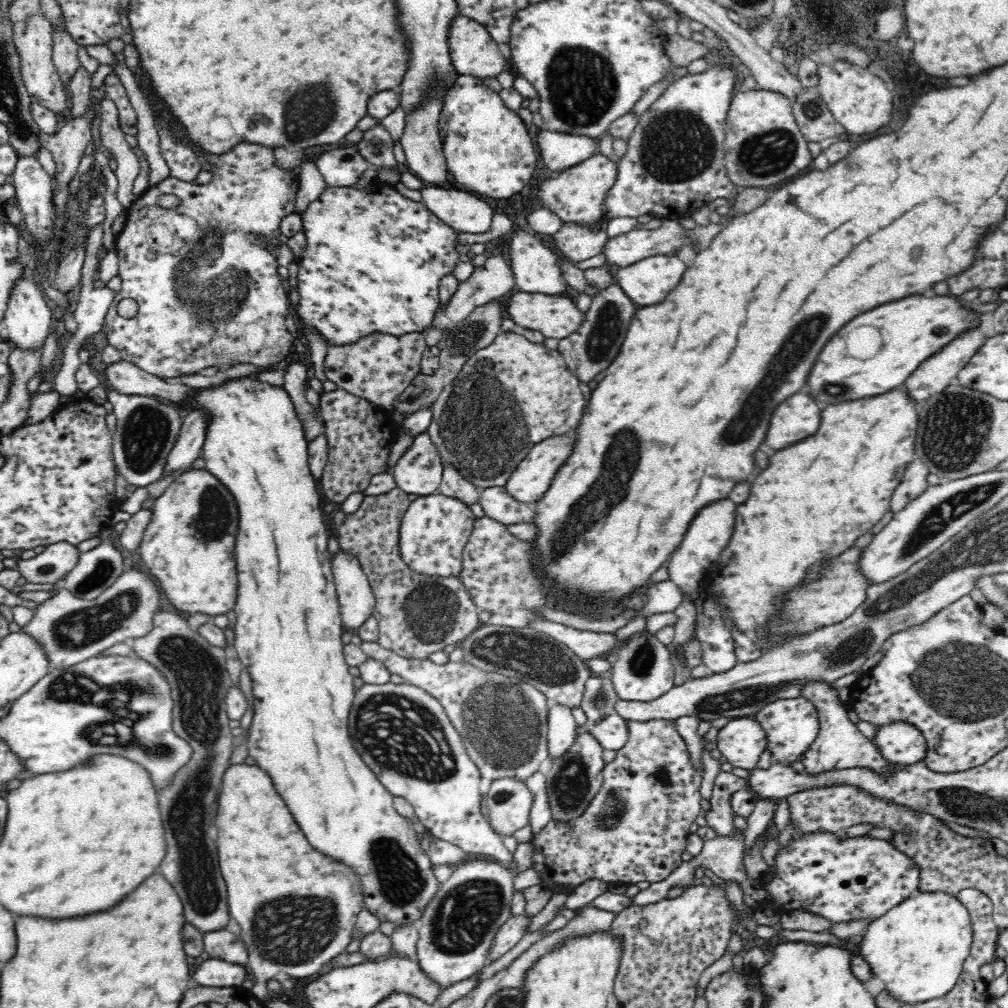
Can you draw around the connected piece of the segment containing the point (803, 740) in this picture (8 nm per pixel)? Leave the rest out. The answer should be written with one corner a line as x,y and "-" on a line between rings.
783,698
763,706
752,717
756,719
767,736
767,749
773,754
772,759
792,766
800,756
810,748
810,744
819,733
819,714
816,707
807,698

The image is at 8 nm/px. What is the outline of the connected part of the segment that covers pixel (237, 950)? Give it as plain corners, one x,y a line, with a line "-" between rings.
228,930
203,934
204,950
208,952
210,959
222,959
244,966
247,964
248,952
242,944
243,941
237,935

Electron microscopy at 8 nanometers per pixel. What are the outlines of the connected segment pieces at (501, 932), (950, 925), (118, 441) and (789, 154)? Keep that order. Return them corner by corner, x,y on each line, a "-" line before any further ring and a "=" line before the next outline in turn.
518,915
508,918
502,926
498,927
487,958
489,962
498,960
512,947
515,947
526,934
528,924
533,916
=
920,892
915,897
908,897
904,902
900,902
898,906
890,908
886,914
882,914
880,918
876,918
874,922
871,922
866,929
866,932
862,934
862,940
859,942
858,946
855,948
856,953
860,954
863,959
870,965
871,973
874,978
882,980
884,982
885,990
896,1001
906,1003
906,1005
914,1005
922,1002
930,1001
930,999
940,998
945,994
948,994
954,984
958,982
960,974
962,974
962,964
966,960
970,950
971,942
973,941
973,930
971,927
971,918
968,909
957,899
956,896
950,896
949,894
944,894
943,892
=
116,390
107,391
106,396
112,403
116,416
111,448
119,473
124,476
127,484
137,488
160,480
183,423
178,410
172,405
162,403
158,397
125,395
=
737,93
732,96
724,130
724,162
728,177
739,189
764,187
784,183
788,178
800,174
810,166
813,157
808,151
808,141
798,130
792,114
792,100
780,94
771,93

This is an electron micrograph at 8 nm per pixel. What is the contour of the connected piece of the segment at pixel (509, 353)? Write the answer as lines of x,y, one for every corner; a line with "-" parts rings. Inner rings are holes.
500,332
490,346
472,354
464,362
458,376
444,386
440,396
430,406
432,422
427,431
443,462
460,471
477,488
504,487
534,444
554,435
566,434
578,426
586,404
588,402
580,390
580,382
568,370
558,349
550,350
544,344
530,342
518,332

